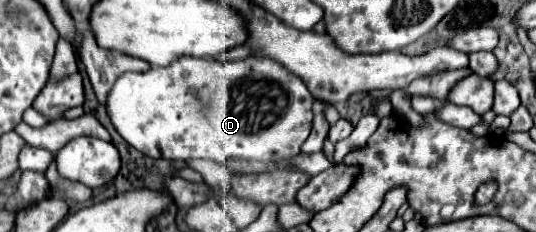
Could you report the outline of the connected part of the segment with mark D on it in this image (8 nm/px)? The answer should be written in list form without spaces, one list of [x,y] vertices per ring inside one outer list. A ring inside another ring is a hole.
[[[181,57],[167,67],[153,67],[147,73],[123,73],[109,93],[107,113],[119,131],[119,135],[149,157],[163,159],[213,159],[223,163],[231,157],[277,161],[289,159],[301,153],[301,145],[311,131],[311,103],[313,95],[305,87],[303,79],[289,75],[283,67],[277,67],[273,59],[241,59],[233,63],[221,63],[217,59]]]

